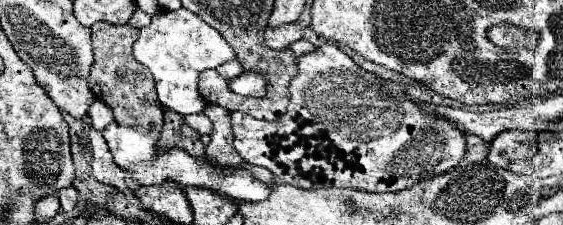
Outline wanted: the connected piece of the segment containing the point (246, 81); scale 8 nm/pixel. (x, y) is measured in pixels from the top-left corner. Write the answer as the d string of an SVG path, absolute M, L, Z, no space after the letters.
M244 72L231 79L228 88L249 97L262 96L261 91L265 91L265 78L255 72Z

